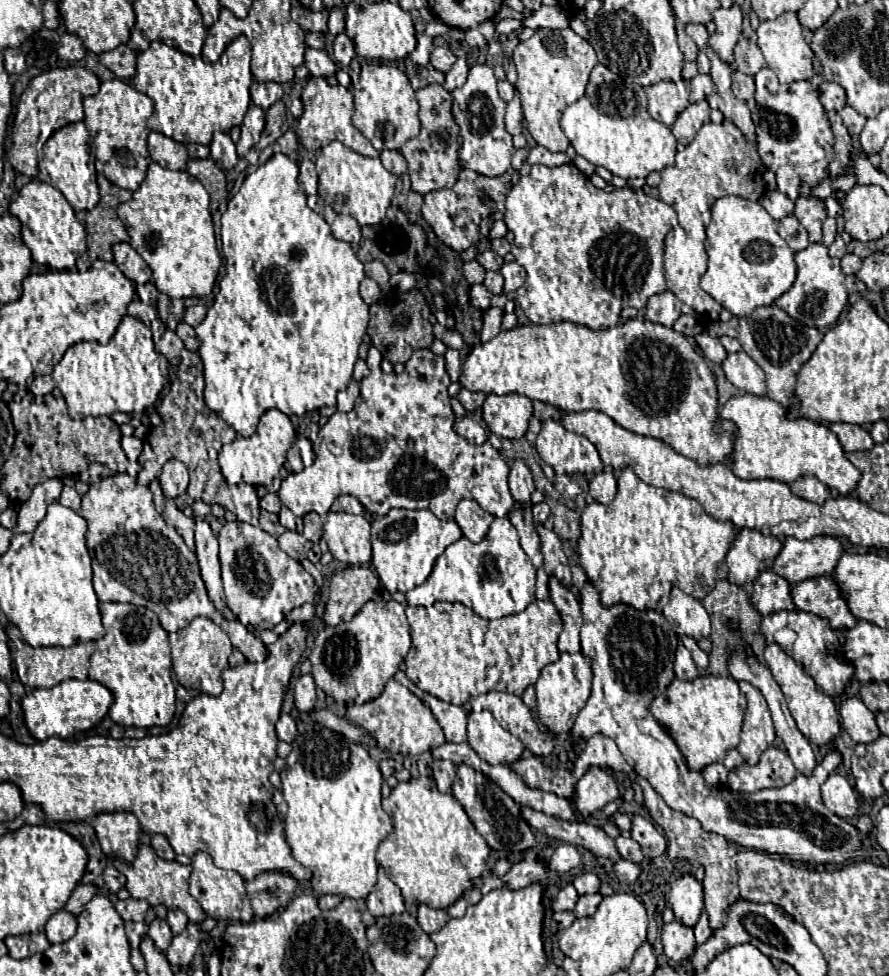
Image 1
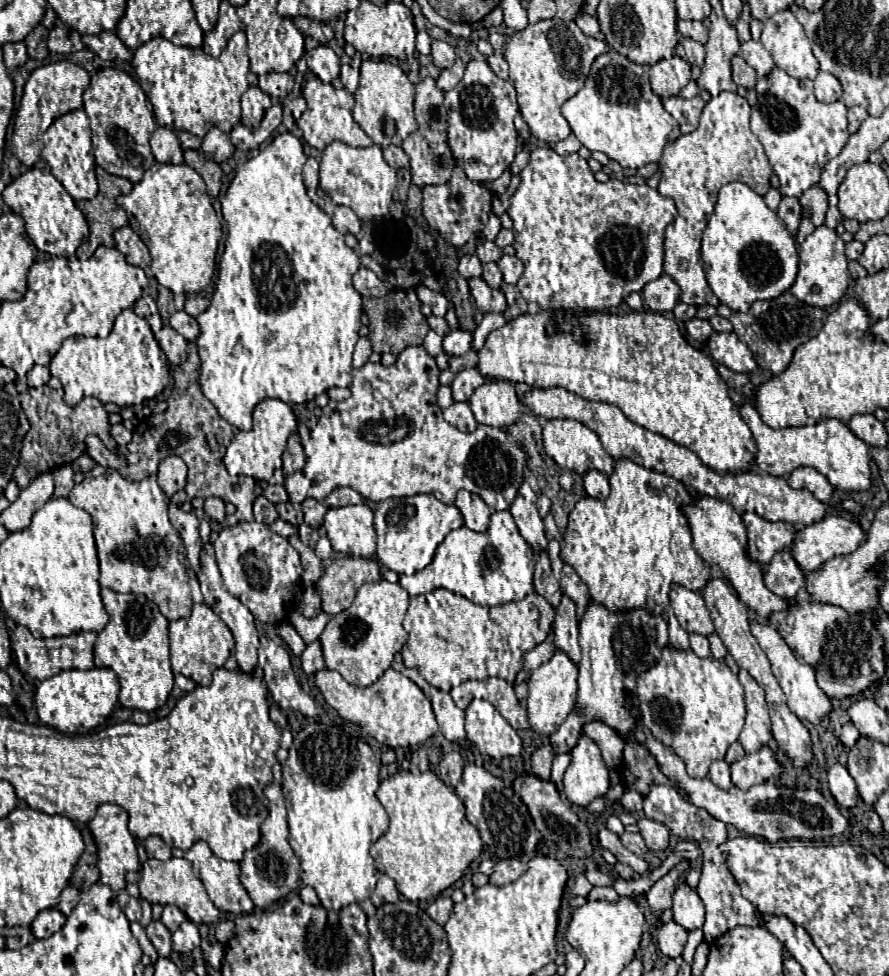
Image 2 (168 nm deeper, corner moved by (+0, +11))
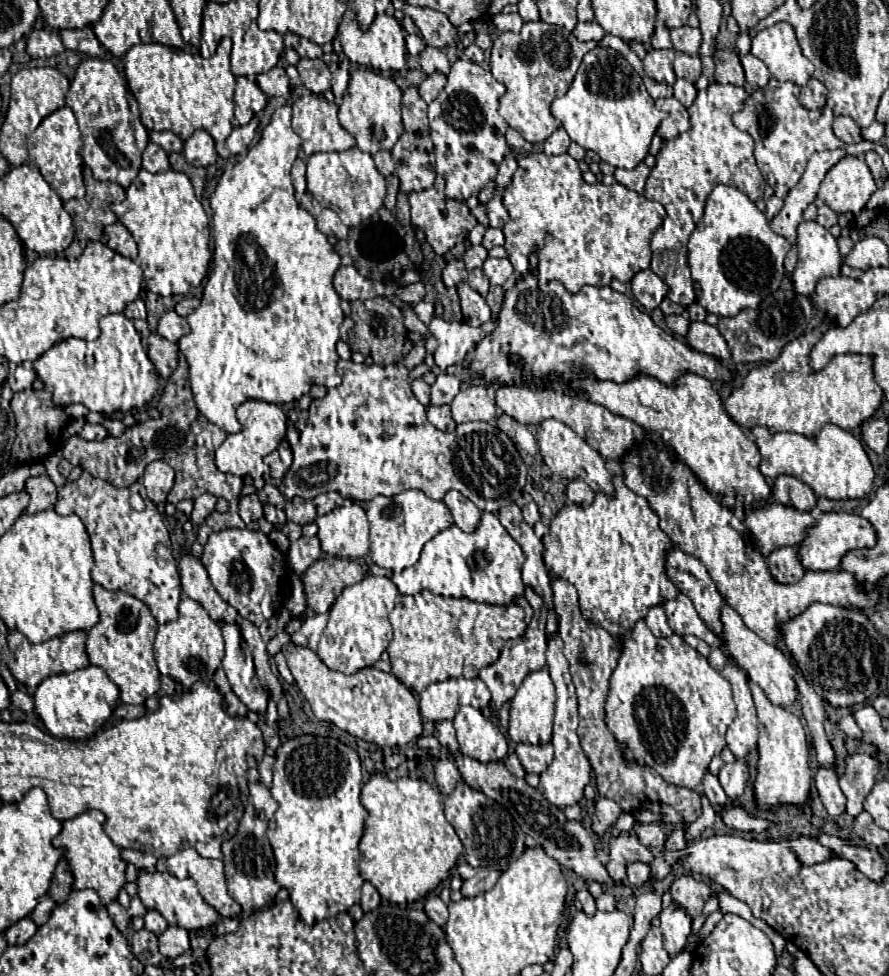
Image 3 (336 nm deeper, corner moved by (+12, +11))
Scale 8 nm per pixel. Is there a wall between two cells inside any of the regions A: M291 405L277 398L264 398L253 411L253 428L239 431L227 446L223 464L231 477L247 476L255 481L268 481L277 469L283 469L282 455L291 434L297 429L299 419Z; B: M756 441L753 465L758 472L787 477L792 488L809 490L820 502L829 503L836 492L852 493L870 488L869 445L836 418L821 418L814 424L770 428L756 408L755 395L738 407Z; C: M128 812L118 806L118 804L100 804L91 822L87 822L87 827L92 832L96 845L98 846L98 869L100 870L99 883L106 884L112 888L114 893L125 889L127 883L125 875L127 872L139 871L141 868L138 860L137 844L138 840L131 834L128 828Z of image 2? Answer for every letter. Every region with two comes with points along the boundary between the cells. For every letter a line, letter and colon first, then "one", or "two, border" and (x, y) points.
A: one
B: two, border (787, 477), (796, 467), (802, 465), (814, 467), (836, 491)
C: one

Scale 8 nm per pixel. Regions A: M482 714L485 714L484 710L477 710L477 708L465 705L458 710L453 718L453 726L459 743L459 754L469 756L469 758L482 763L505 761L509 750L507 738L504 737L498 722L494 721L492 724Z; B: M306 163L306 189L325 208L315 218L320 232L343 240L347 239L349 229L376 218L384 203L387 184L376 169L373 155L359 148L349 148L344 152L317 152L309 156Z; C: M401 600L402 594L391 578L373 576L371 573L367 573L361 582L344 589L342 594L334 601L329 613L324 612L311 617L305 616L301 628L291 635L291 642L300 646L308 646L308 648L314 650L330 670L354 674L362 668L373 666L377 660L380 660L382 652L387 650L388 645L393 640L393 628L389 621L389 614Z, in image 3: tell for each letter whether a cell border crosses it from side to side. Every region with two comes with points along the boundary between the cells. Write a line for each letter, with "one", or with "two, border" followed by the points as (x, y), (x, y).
A: one
B: two, border (325, 208), (333, 209), (339, 219), (349, 228)
C: two, border (329, 613), (322, 632), (315, 651)

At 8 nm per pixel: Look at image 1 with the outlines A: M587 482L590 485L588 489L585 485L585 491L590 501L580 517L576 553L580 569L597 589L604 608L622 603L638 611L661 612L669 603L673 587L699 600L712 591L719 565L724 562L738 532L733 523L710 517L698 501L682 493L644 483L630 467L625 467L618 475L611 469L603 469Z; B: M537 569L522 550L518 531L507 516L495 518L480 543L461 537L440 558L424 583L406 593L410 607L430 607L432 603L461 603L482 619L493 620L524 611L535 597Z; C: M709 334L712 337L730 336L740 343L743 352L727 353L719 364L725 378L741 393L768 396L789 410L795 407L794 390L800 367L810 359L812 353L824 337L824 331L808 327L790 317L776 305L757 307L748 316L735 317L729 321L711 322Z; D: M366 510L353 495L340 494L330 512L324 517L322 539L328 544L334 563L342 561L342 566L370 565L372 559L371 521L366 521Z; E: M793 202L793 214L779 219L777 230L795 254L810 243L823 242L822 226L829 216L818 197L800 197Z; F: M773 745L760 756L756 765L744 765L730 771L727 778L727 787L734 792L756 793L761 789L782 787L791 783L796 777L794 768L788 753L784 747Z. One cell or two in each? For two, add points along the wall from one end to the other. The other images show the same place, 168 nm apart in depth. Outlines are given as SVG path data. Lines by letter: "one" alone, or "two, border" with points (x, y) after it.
A: two, border (616, 475), (616, 492), (613, 498), (606, 504), (590, 501)
B: one
C: two, border (743, 352), (763, 372), (767, 395)
D: two, border (330, 512), (346, 511), (365, 515)
E: two, border (793, 213), (803, 226), (807, 238), (811, 242)
F: one

